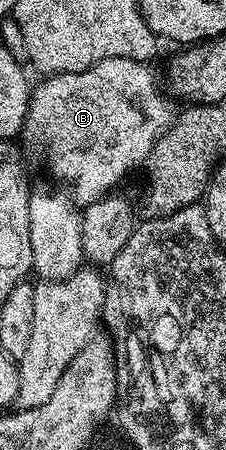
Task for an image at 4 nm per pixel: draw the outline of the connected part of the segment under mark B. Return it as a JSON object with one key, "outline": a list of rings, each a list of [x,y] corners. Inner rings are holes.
{"outline":[[[107,58],[80,72],[43,76],[40,84],[30,89],[22,139],[43,147],[48,170],[75,187],[73,199],[76,205],[86,206],[108,195],[118,180],[125,179],[127,172],[146,161],[160,136],[175,123],[177,111],[171,105],[172,97],[161,87],[160,77],[159,80],[155,77],[151,67],[150,63],[141,60]]]}

